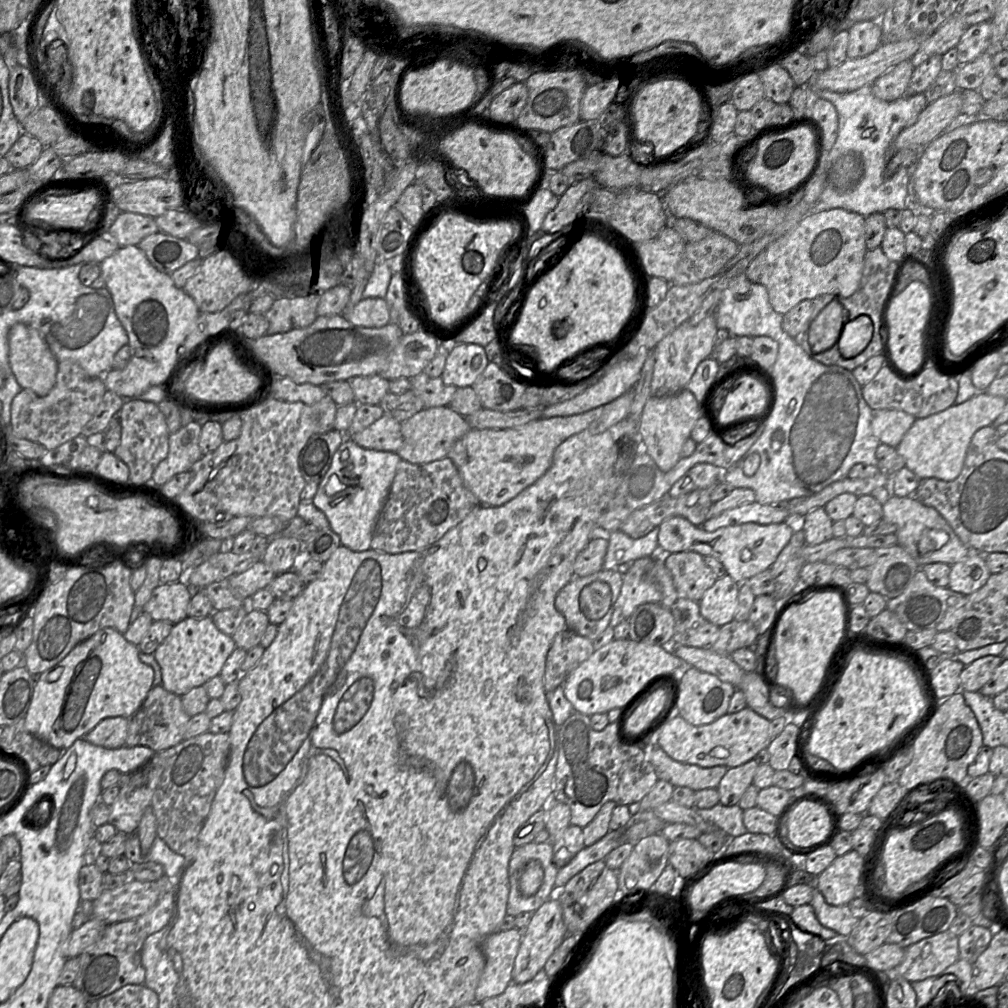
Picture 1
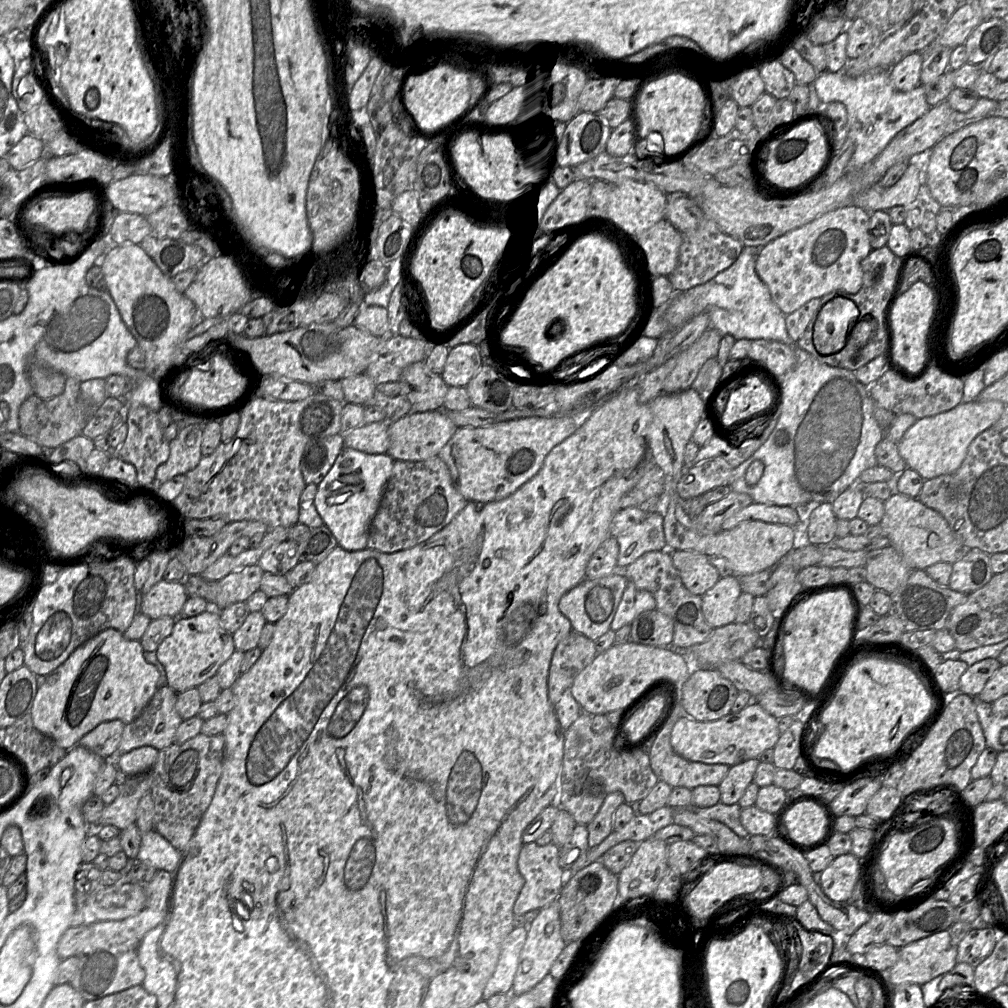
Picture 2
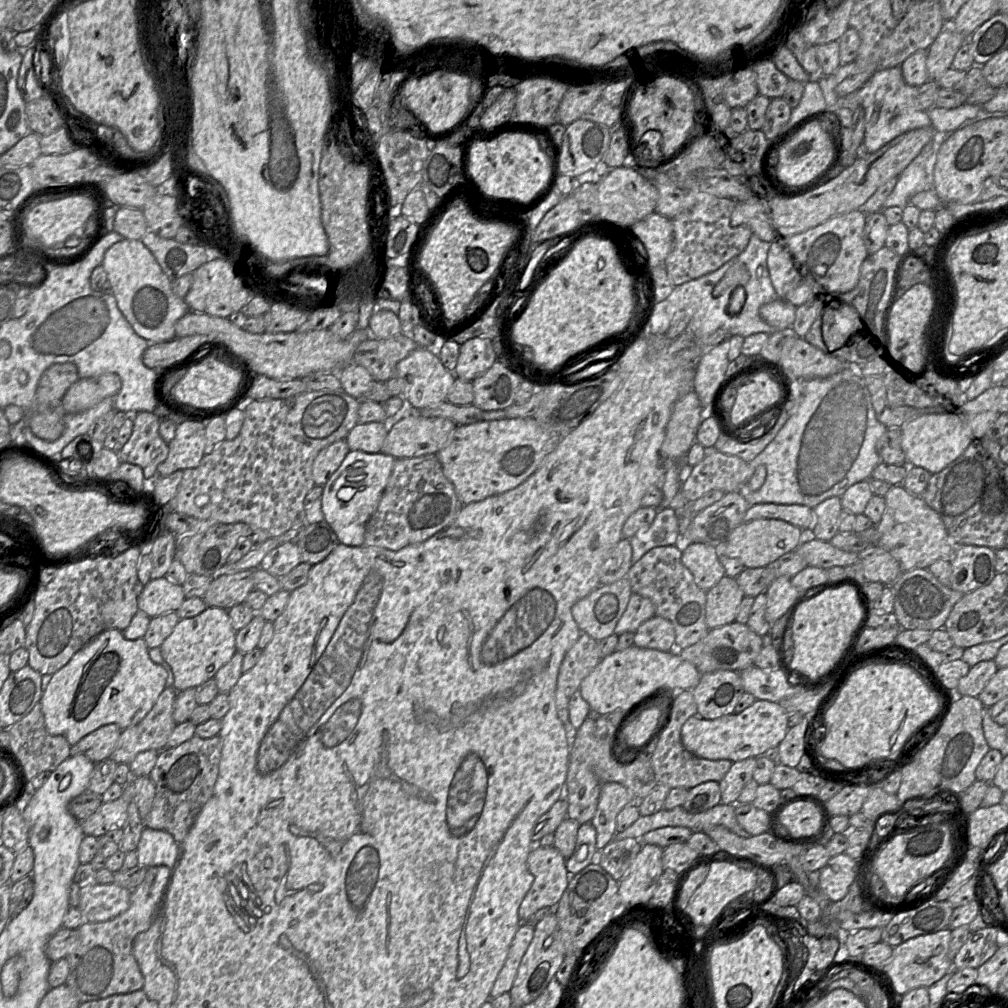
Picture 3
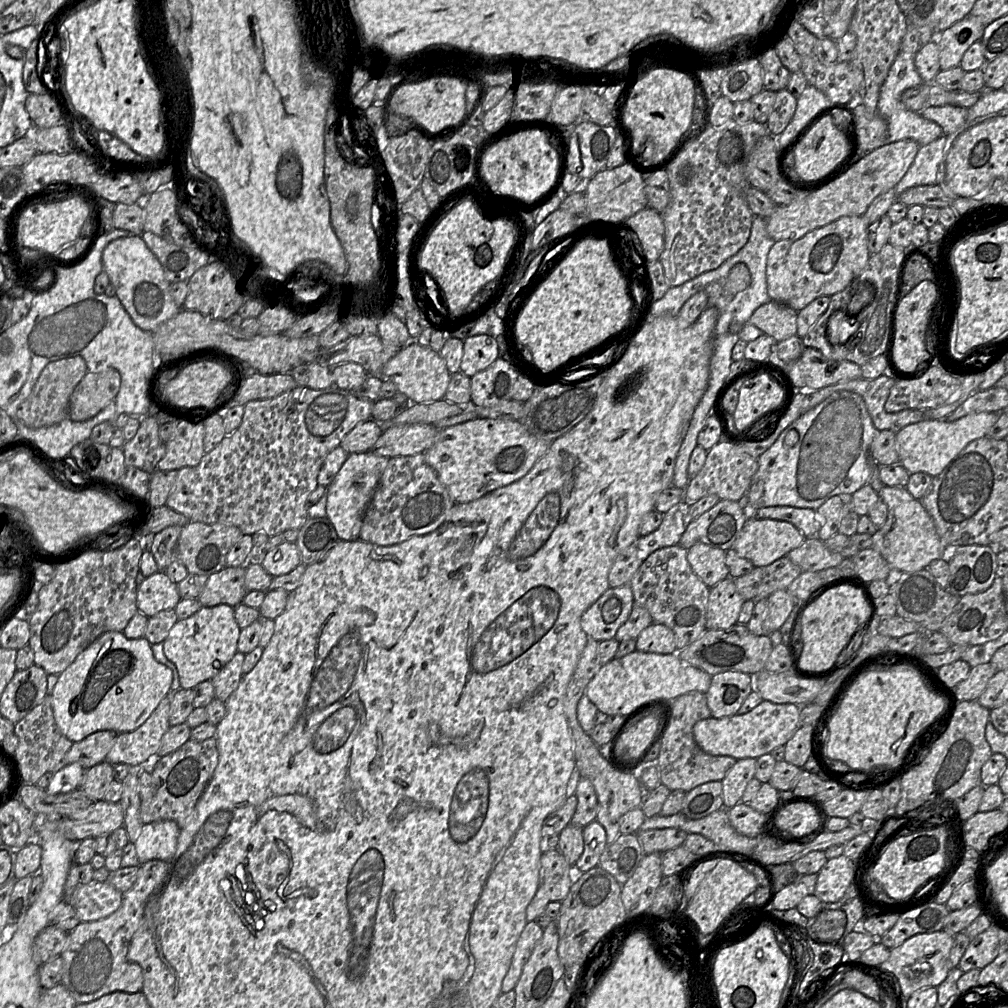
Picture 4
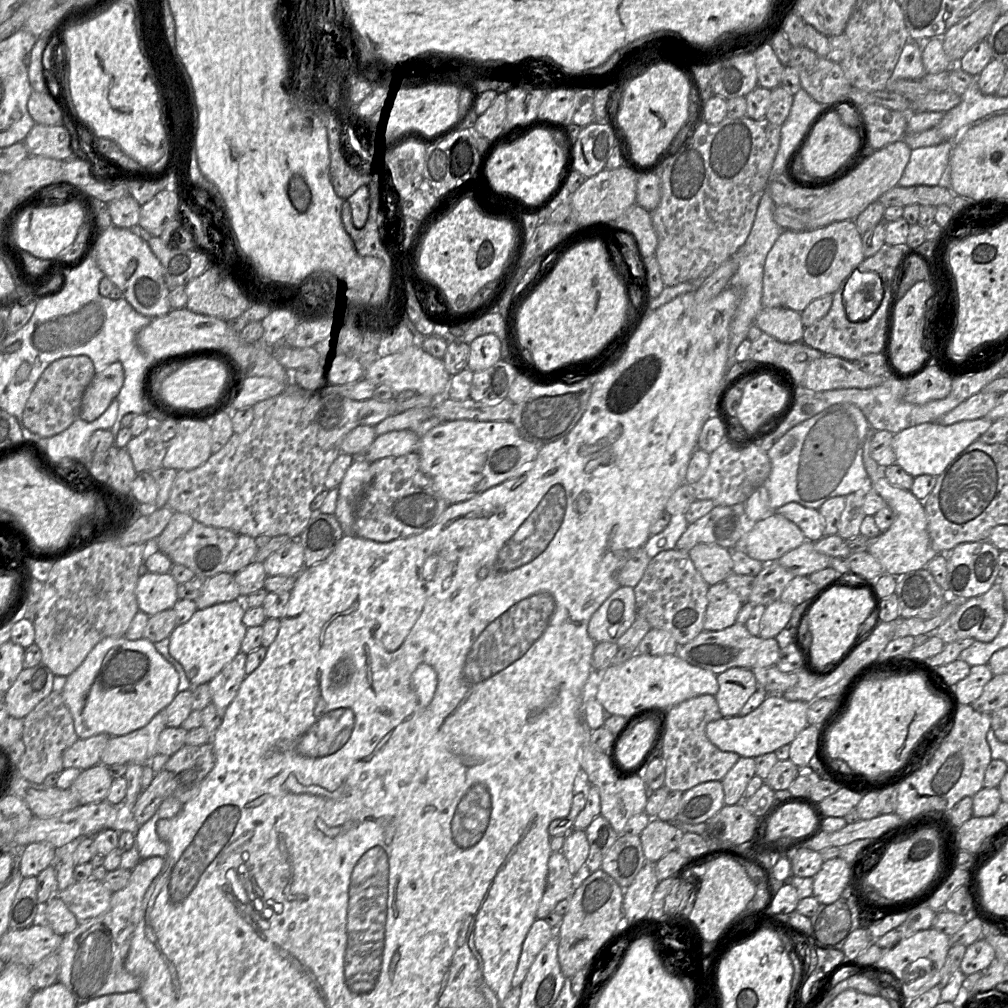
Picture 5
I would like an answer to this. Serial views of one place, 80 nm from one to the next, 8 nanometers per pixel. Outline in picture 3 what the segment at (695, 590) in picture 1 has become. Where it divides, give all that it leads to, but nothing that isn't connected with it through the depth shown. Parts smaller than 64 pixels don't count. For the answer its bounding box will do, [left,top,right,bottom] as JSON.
[681,543,725,591]

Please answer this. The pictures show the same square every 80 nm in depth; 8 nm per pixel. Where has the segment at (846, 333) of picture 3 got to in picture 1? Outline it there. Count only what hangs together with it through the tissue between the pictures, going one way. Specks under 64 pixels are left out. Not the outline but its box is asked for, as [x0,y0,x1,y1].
[809,301,847,352]

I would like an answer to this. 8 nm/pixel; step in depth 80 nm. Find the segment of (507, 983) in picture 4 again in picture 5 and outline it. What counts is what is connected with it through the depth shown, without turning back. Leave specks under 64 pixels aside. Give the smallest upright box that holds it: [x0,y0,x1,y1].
[512,919,556,987]

